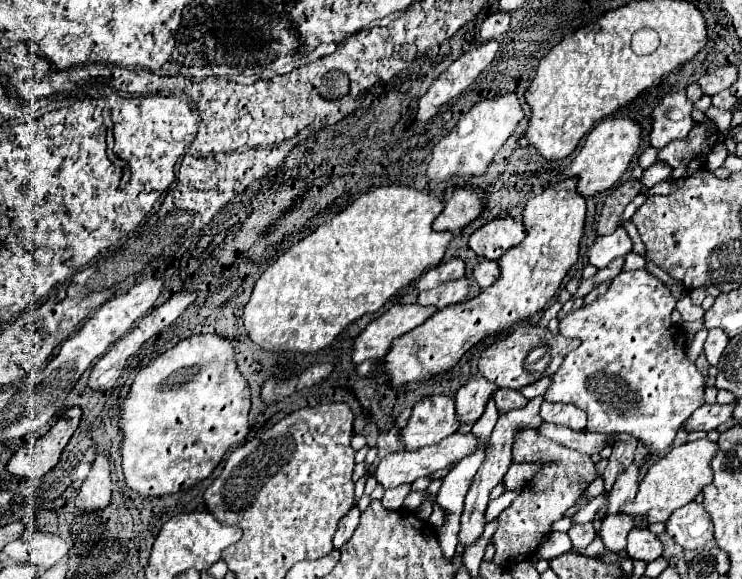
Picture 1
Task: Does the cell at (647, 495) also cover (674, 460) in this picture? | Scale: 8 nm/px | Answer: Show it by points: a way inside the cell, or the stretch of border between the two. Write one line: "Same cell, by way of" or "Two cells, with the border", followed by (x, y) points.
Same cell, by way of (654, 500)

